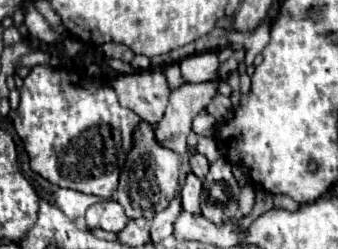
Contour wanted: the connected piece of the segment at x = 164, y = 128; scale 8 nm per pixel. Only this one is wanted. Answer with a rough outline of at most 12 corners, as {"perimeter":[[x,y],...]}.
{"perimeter":[[214,82],[172,90],[154,128],[156,142],[182,156],[194,116],[218,90]]}

